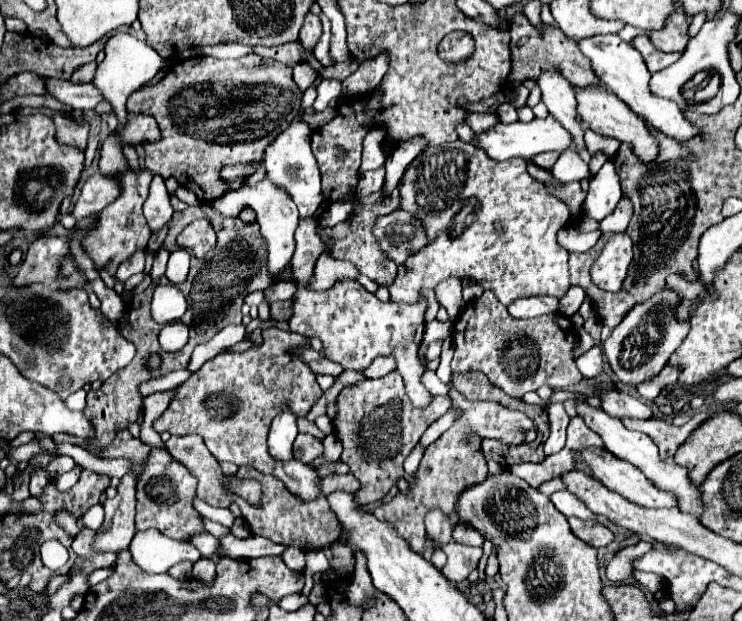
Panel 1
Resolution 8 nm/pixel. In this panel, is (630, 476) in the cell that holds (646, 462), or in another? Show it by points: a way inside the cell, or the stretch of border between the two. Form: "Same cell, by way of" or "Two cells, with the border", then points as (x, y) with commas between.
Two cells, with the border (604, 448), (616, 455), (616, 457), (625, 459), (628, 463), (638, 467), (658, 489), (666, 493), (672, 493), (677, 498), (677, 506)

